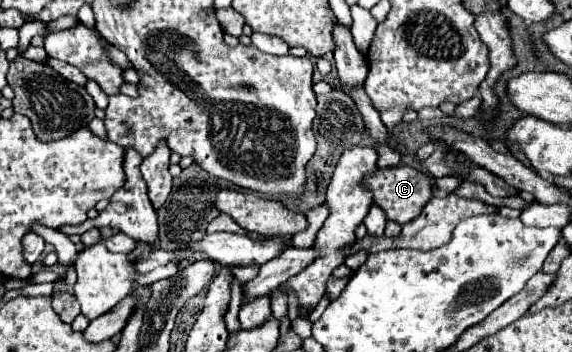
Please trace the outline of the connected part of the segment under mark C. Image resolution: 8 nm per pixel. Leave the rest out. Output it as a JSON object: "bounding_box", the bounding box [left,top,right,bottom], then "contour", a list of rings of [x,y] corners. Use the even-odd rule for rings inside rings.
{"bounding_box":[366,167,432,223],"contour":[[[392,167],[392,169],[378,169],[376,175],[370,175],[366,187],[374,193],[374,203],[386,213],[390,221],[408,223],[420,215],[422,207],[432,199],[432,181],[428,175],[416,171],[414,167]]]}

